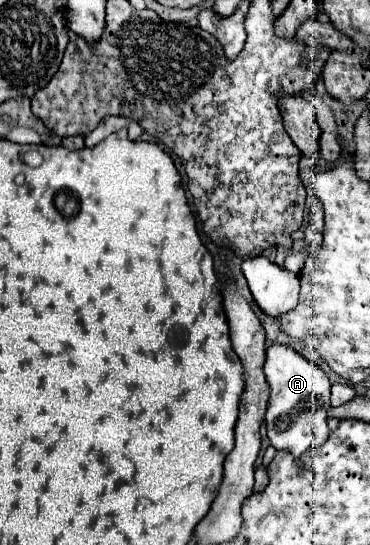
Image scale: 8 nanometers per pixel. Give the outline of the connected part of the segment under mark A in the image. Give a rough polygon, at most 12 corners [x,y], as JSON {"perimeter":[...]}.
{"perimeter":[[287,344],[267,348],[275,450],[329,438],[327,374]]}

